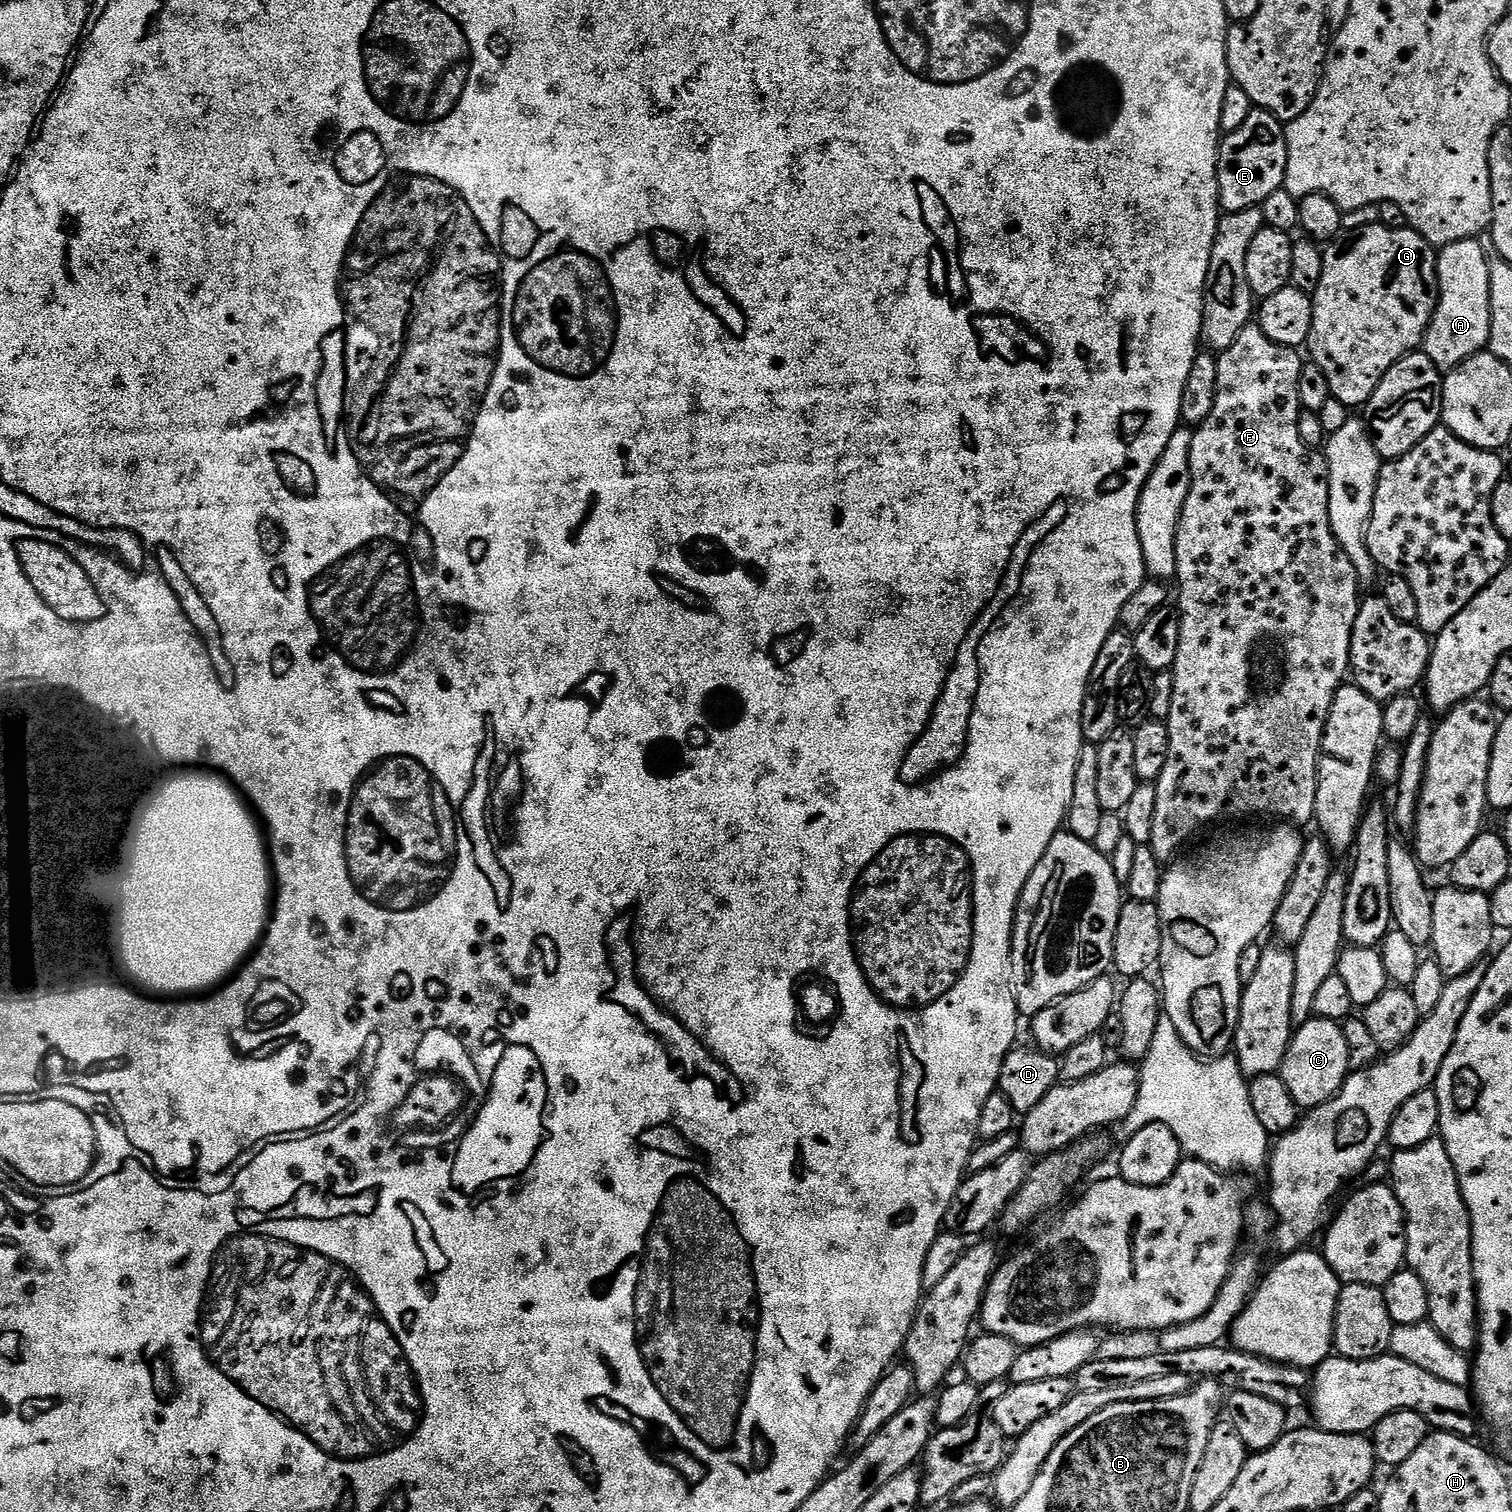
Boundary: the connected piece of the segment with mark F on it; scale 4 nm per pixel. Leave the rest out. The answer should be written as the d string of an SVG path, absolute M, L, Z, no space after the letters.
M1259 323L1247 324L1229 348L1216 356L1218 376L1214 406L1192 434L1188 455L1192 481L1176 527L1174 608L1180 618L1180 629L1178 652L1170 669L1174 678L1174 698L1170 702L1170 714L1166 721L1170 734L1170 754L1166 758L1166 766L1162 766L1162 774L1154 781L1156 805L1154 830L1150 834L1152 853L1161 862L1171 861L1177 855L1175 852L1199 828L1215 820L1236 820L1239 816L1277 816L1277 821L1301 826L1311 825L1316 814L1316 762L1320 759L1320 743L1324 737L1330 706L1336 691L1345 683L1350 672L1350 638L1358 607L1358 577L1350 558L1340 550L1340 543L1334 538L1330 526L1328 457L1323 451L1306 446L1306 442L1302 442L1302 434L1298 434L1302 411L1298 394L1302 365L1300 355L1295 348L1270 342L1270 338L1262 334Z

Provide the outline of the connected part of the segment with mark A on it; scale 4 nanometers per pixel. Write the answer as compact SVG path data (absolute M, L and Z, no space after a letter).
M1479 239L1445 244L1436 258L1440 287L1432 321L1424 332L1422 350L1441 370L1457 368L1462 362L1488 348L1490 338L1490 266Z

